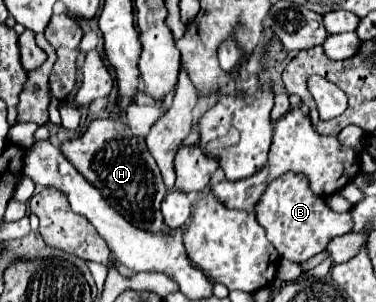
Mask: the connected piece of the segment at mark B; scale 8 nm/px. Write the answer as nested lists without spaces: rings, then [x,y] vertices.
[[[284,173],[284,177],[268,183],[260,201],[256,203],[254,213],[256,221],[266,229],[266,237],[276,247],[280,257],[298,263],[322,253],[330,239],[352,231],[350,211],[332,211],[322,197],[316,197],[312,189],[308,189],[308,179],[300,173]]]

